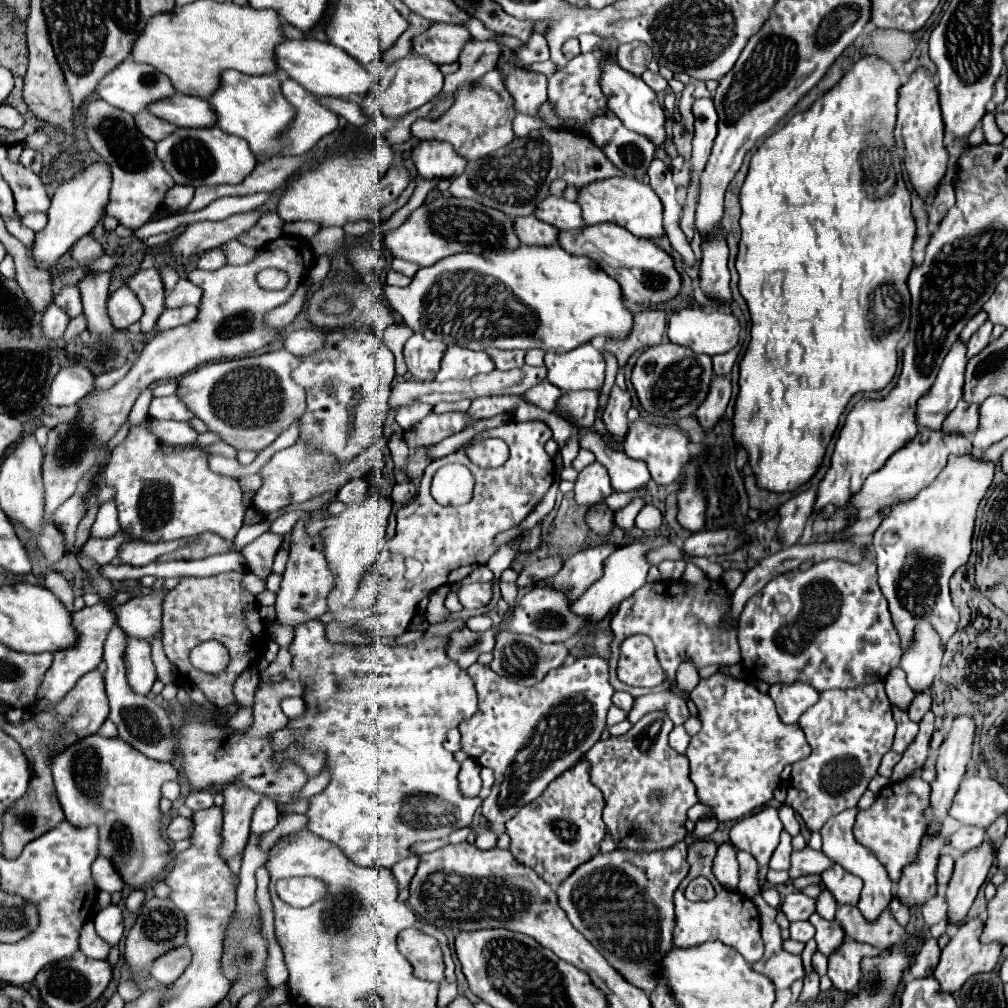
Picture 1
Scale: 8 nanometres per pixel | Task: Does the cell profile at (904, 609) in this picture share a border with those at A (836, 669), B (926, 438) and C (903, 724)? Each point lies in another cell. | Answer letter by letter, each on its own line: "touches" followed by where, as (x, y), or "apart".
A: touches (887, 606)
B: touches (932, 482)
C: apart

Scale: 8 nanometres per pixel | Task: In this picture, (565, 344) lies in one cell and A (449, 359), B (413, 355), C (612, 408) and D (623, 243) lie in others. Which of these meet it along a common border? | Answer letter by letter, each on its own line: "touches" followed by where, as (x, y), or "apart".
A: touches (467, 347)
B: touches (431, 340)
C: apart
D: touches (596, 263)

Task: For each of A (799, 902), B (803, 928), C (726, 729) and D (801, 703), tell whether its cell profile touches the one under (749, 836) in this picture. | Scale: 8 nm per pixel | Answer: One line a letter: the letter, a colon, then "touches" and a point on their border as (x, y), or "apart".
A: apart
B: apart
C: touches (750, 812)
D: apart

